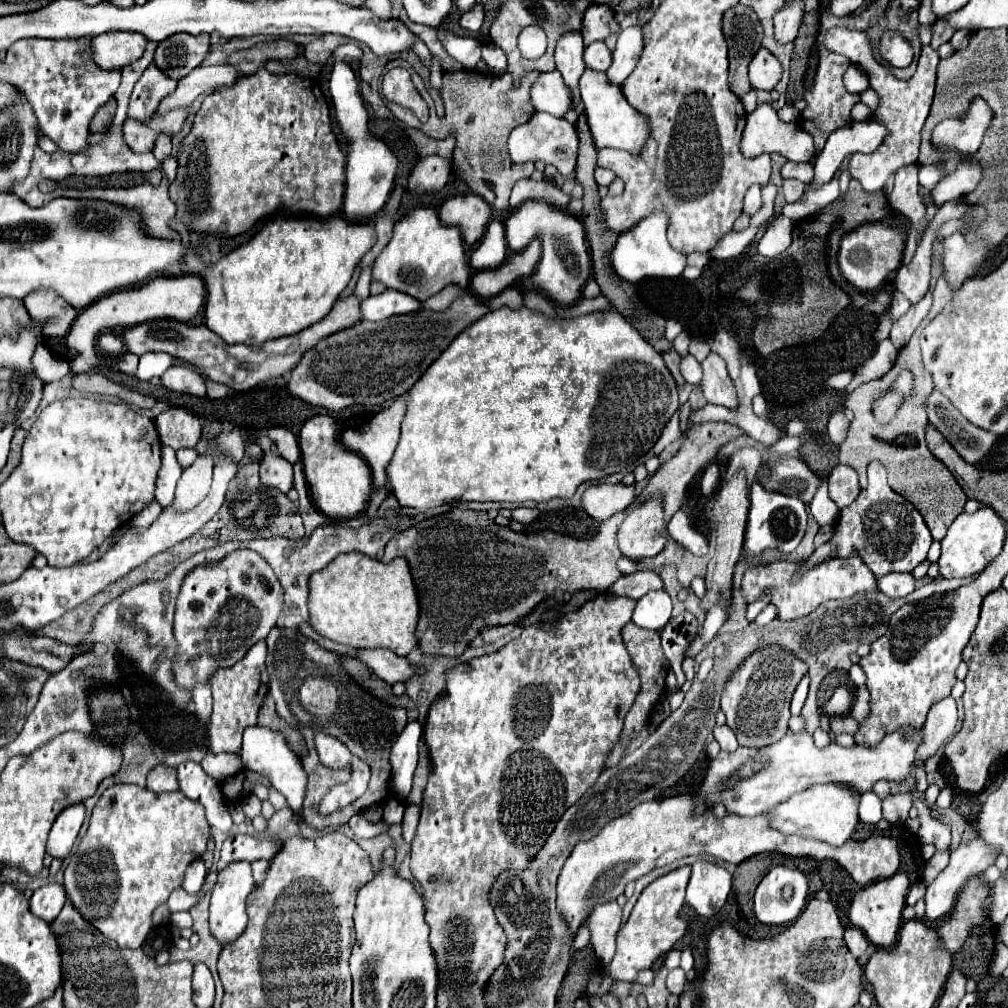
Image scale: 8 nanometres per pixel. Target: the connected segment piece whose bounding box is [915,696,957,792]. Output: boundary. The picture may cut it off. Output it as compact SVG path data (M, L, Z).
M943 698L933 704L933 708L927 714L927 722L923 726L923 744L917 750L917 766L915 766L915 778L917 778L917 790L925 792L929 786L923 762L935 754L939 746L943 746L949 736L953 734L957 724L957 704L955 700Z

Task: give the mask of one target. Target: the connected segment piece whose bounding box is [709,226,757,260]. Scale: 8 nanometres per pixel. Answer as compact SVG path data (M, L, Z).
M749 226L745 230L731 230L727 232L715 246L715 250L711 250L709 254L715 258L715 260L731 260L731 258L737 258L755 238L757 234L757 228L755 226Z

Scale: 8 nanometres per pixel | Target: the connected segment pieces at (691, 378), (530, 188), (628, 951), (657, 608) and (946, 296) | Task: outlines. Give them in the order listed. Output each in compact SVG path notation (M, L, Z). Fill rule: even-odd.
M687 354L687 356L681 358L679 368L681 368L681 376L689 384L699 384L699 380L701 380L701 366L699 366L699 362L691 354Z
M525 178L525 180L519 180L515 186L513 186L513 192L511 192L511 210L515 210L517 206L521 206L525 200L545 200L545 202L551 202L559 208L565 208L571 200L569 194L565 194L555 182L549 182L549 180L533 180L533 178Z
M681 866L681 868L677 868L677 870L669 872L669 874L665 874L665 876L657 878L657 880L653 880L653 882L641 892L641 896L639 896L639 900L637 900L637 904L635 904L635 908L633 908L633 912L631 912L627 924L617 932L617 952L615 952L615 958L611 960L611 964L607 966L607 972L609 972L615 980L623 980L623 982L631 982L631 984L637 982L637 974L639 974L641 970L651 968L653 962L655 962L661 954L667 954L667 952L675 946L675 942L681 940L681 938L687 934L687 928L689 928L689 926L687 926L685 920L681 920L679 912L681 912L681 908L683 908L683 904L685 904L685 886L687 886L687 882L689 882L689 874L691 874L691 866Z
M665 590L647 592L637 600L633 622L647 630L661 630L671 618L671 598Z
M941 276L941 278L937 280L937 284L935 284L935 290L933 290L933 306L931 306L929 314L927 314L927 318L923 320L923 324L929 324L929 322L945 308L945 304L951 300L951 296L953 296L953 292L949 290L945 278Z

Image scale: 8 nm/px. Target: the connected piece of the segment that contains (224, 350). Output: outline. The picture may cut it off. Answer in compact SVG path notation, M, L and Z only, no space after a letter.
M351 294L339 302L335 302L331 314L327 318L323 318L321 322L293 334L293 336L283 336L277 340L267 340L263 346L255 348L255 346L247 346L247 344L227 344L223 342L223 338L211 334L211 330L207 330L203 324L201 326L191 326L187 322L177 322L177 320L151 320L151 322L143 322L137 324L133 328L125 330L125 346L129 352L141 356L145 352L165 352L171 354L173 358L179 358L183 362L193 364L195 368L199 368L203 372L203 376L221 382L237 392L245 392L249 388L255 388L259 384L265 382L275 382L281 376L287 376L301 360L301 356L311 350L311 346L315 346L315 342L321 342L323 338L351 328L355 324L361 322L361 300Z

